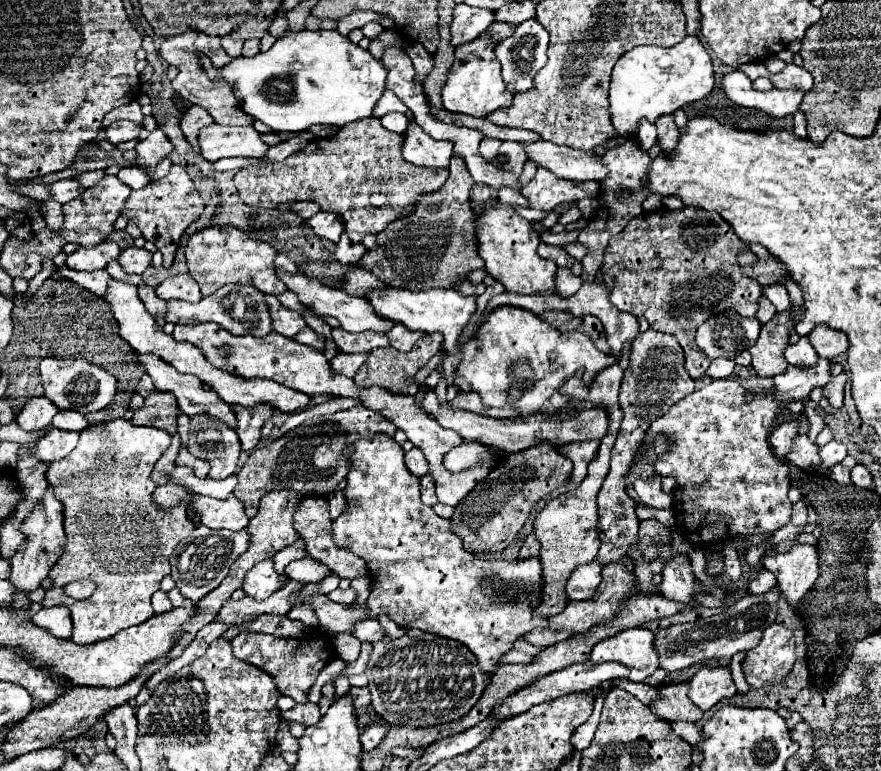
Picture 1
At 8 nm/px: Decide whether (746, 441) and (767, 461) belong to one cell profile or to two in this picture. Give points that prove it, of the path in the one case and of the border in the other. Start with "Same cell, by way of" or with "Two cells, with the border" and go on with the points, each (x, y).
Same cell, by way of (756, 451)

